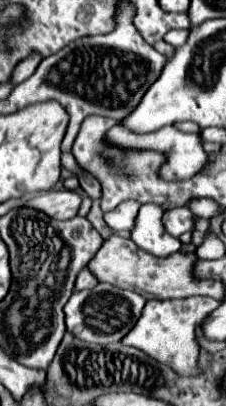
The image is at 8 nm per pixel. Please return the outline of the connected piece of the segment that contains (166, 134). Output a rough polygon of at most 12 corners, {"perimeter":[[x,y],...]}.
{"perimeter":[[116,124],[109,145],[165,155],[159,177],[179,181],[207,165],[197,133],[137,135]]}

